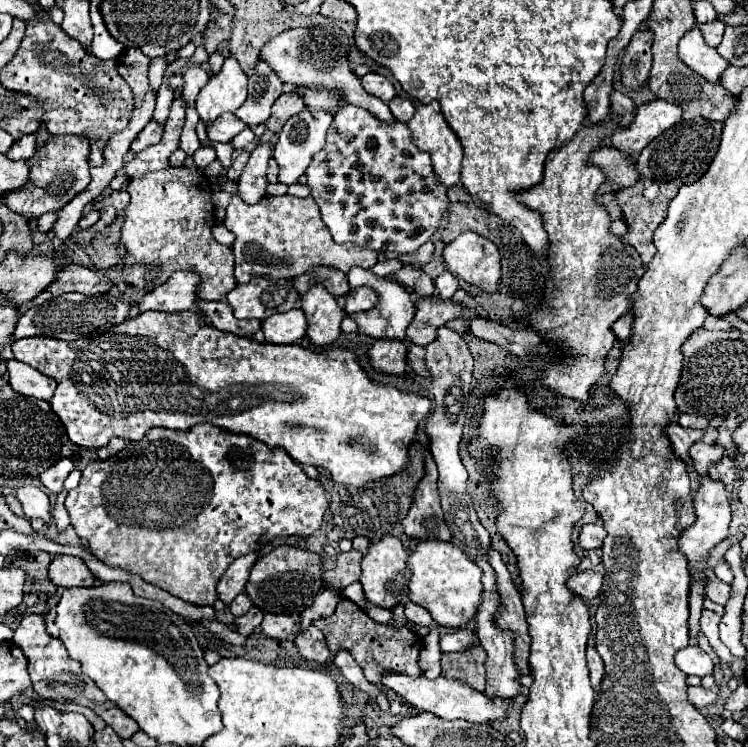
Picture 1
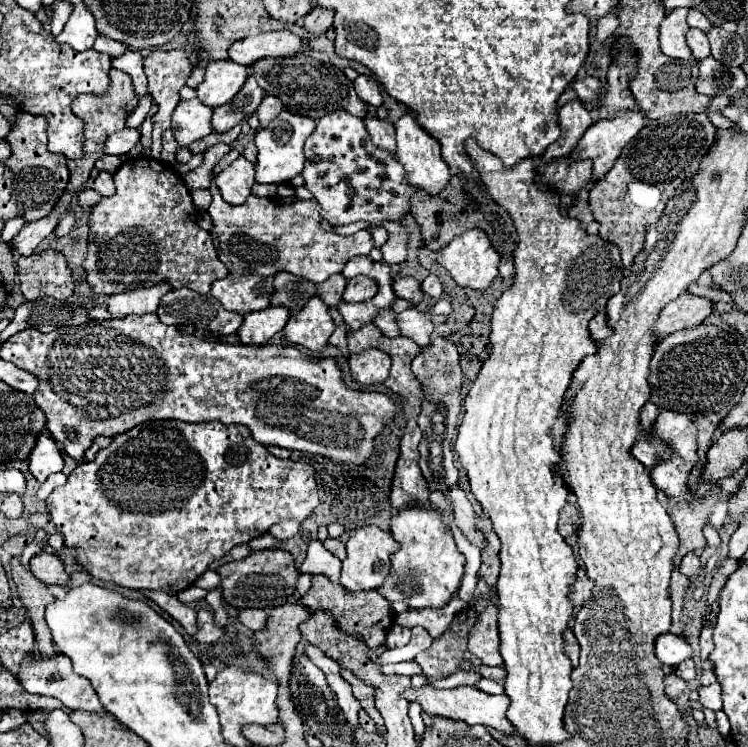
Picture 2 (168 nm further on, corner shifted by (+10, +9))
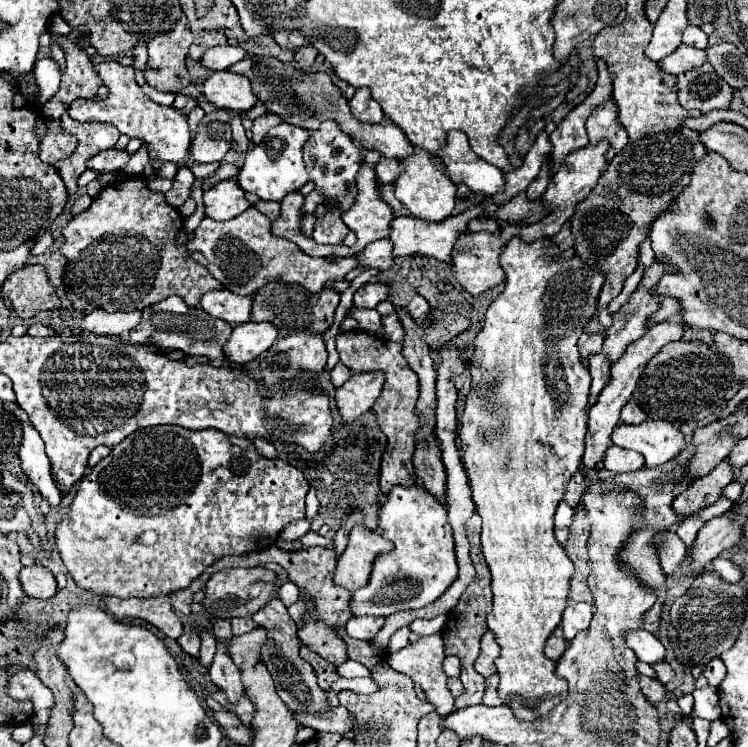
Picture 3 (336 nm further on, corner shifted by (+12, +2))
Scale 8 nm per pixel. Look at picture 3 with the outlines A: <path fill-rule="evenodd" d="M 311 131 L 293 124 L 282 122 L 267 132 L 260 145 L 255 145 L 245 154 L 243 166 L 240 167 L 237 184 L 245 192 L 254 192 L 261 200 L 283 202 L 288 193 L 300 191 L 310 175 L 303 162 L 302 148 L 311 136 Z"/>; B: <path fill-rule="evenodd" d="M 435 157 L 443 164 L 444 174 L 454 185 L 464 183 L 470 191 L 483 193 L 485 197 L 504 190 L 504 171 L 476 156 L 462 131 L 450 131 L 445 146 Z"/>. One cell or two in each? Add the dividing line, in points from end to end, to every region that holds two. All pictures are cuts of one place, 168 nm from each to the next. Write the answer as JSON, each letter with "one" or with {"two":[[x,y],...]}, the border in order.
{"A":"one","B":"one"}

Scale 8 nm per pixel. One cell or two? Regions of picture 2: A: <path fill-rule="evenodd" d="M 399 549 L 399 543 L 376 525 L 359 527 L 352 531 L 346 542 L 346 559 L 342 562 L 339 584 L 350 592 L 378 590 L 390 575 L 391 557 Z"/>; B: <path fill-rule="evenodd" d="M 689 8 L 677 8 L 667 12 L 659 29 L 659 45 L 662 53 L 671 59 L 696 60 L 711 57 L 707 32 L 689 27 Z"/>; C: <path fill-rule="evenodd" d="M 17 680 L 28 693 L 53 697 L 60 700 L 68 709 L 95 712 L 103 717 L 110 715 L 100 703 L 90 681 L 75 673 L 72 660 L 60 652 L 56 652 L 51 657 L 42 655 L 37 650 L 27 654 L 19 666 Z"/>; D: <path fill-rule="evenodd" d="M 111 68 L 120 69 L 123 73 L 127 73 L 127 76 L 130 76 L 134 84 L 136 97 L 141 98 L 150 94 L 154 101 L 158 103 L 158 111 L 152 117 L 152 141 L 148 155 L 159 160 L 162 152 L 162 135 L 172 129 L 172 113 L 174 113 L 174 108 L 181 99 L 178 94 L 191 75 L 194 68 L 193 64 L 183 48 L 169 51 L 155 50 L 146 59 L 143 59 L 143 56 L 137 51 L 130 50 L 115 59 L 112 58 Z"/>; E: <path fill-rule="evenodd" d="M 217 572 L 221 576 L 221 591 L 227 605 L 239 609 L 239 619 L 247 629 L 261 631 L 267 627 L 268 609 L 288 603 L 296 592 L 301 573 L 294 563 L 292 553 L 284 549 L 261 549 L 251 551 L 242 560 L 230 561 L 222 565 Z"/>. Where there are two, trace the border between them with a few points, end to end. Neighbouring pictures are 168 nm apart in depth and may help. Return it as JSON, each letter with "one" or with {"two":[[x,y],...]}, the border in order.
{"A":"one","B":{"two":[[689,27],[685,32],[686,43],[691,54],[696,59]]},"C":"one","D":{"two":[[144,59],[142,62],[143,71],[146,75],[149,93]]},"E":{"two":[[239,610],[247,607],[259,607],[267,610]]}}

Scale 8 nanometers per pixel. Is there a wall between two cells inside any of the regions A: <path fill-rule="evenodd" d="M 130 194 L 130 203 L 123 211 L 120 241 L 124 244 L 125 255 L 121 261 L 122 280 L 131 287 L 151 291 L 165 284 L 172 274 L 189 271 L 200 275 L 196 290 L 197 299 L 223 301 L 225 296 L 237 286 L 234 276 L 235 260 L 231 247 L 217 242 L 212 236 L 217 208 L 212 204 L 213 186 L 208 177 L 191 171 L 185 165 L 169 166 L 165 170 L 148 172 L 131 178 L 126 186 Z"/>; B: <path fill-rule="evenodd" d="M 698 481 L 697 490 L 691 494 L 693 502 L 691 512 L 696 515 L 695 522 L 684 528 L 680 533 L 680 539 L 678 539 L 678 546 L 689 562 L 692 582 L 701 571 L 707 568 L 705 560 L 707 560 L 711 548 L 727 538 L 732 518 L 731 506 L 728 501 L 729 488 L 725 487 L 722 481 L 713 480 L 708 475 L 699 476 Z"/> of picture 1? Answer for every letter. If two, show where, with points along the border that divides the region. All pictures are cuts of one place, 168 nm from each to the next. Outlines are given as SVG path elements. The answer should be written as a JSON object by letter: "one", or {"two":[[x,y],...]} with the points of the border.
{"A":"one","B":"one"}

